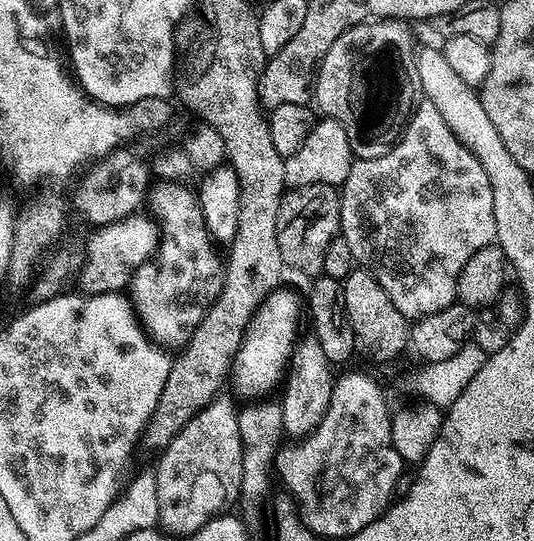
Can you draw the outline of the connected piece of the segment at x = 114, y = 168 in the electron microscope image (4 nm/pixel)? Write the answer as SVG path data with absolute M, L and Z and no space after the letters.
M119 146L108 156L89 165L86 177L78 184L78 193L74 200L80 211L86 215L90 226L111 224L117 220L125 220L127 216L135 215L138 206L143 205L148 194L146 184L146 168L138 156L133 156L126 146Z

